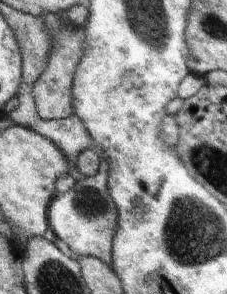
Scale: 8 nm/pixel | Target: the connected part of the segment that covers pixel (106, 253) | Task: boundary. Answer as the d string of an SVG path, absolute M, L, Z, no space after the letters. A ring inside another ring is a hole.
M107 172L84 177L65 194L57 195L47 211L49 226L78 257L95 257L112 266L112 244L118 227L118 210L109 194Z

